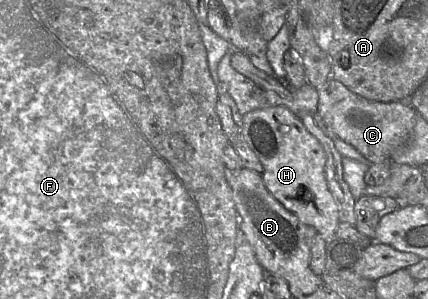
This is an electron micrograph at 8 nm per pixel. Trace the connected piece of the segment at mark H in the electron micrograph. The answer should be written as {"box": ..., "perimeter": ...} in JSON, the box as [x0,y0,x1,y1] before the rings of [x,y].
{"box":[242,106,340,243],"perimeter":[[[285,106],[252,110],[242,116],[242,138],[260,160],[262,179],[271,195],[302,223],[315,228],[326,243],[331,242],[340,221],[326,181],[326,154],[299,116]]]}

